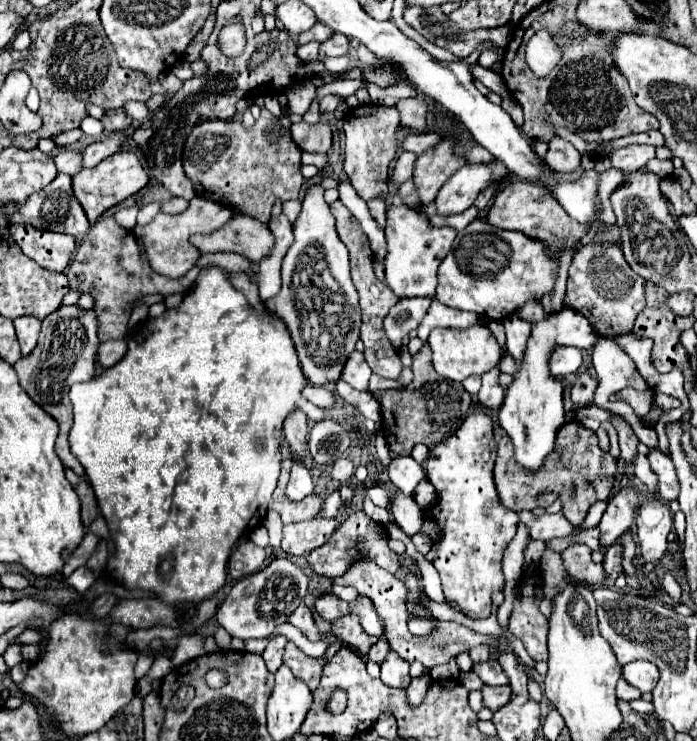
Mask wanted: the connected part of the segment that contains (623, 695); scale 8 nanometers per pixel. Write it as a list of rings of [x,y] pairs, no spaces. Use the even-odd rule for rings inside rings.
[[[621,678],[619,684],[617,684],[617,696],[619,696],[621,700],[625,700],[625,702],[631,702],[631,700],[641,698],[643,694],[641,694],[639,690],[635,690],[631,684],[627,684],[627,682]]]

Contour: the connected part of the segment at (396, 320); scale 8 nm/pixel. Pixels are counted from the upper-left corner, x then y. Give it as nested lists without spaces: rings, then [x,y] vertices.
[[[403,298],[387,314],[383,328],[389,342],[399,348],[401,338],[415,330],[431,306],[431,298]]]

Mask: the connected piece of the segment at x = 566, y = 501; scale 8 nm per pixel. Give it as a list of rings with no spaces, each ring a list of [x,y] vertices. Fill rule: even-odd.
[[[571,420],[565,426],[561,426],[561,430],[557,432],[555,450],[547,454],[547,462],[543,462],[543,468],[539,468],[535,474],[527,474],[527,470],[523,470],[523,466],[515,462],[511,440],[507,438],[507,432],[501,426],[495,428],[495,440],[499,446],[497,464],[495,464],[495,484],[497,484],[501,504],[513,512],[547,508],[557,498],[561,498],[563,516],[571,524],[581,526],[593,502],[597,500],[609,502],[613,498],[617,462],[599,448],[597,434],[587,430],[577,420]]]

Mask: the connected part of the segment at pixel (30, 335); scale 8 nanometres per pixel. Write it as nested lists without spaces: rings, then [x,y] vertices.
[[[21,316],[21,318],[15,318],[13,324],[15,324],[19,344],[21,344],[21,352],[23,352],[23,356],[29,356],[37,344],[41,320],[31,318],[31,316]]]

